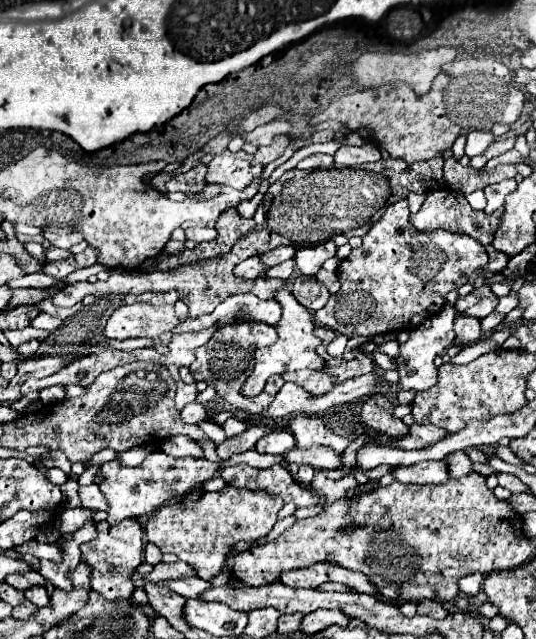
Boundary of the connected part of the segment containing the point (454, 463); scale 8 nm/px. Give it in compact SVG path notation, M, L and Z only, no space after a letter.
M455 451L453 455L447 455L447 463L449 463L449 473L453 477L465 477L473 473L473 461L463 451Z

